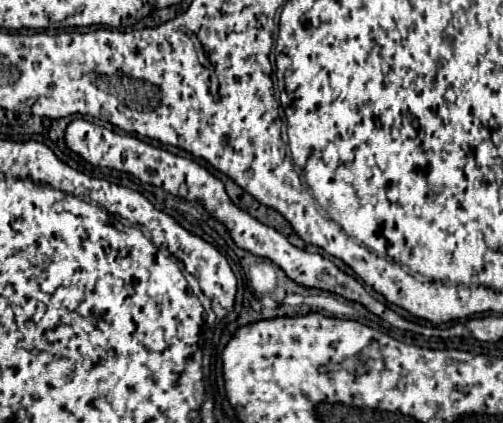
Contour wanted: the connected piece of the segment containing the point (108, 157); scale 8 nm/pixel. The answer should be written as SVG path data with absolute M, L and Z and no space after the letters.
M72 119L68 123L68 127L64 129L64 141L66 141L68 149L78 153L90 165L110 167L110 169L116 169L116 171L126 171L126 173L138 177L144 183L152 183L156 187L162 187L164 191L168 191L172 195L178 195L178 197L182 197L186 201L200 201L204 209L210 209L210 215L214 219L218 219L220 223L226 225L226 229L230 231L230 237L234 239L234 243L240 249L274 261L296 283L300 283L304 287L324 289L324 291L336 293L336 295L340 295L344 299L350 299L350 301L358 301L368 311L372 311L374 315L382 317L384 321L388 321L390 325L394 325L398 329L420 333L420 335L426 335L426 337L430 337L430 335L452 337L452 327L434 327L434 325L430 327L430 325L414 323L414 321L408 321L408 319L400 317L396 311L392 311L384 303L376 301L368 291L364 291L364 287L354 277L350 277L344 271L340 271L330 259L326 259L326 257L322 257L318 253L308 253L308 251L298 249L292 243L288 243L288 239L282 233L278 233L274 227L268 227L268 225L260 223L250 213L246 213L240 207L236 207L230 201L230 197L228 197L228 193L224 189L224 183L220 179L216 179L206 167L198 165L196 161L172 155L172 153L168 153L168 151L164 151L160 147L154 147L154 145L148 145L148 143L136 139L134 135L114 133L114 131L110 131L106 127L100 127L100 125L94 125L90 121L86 121L86 119Z

